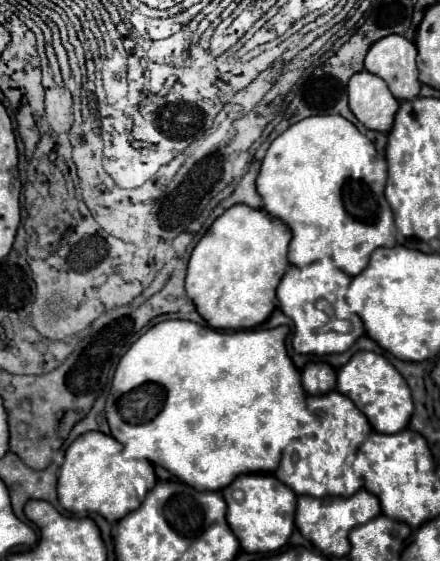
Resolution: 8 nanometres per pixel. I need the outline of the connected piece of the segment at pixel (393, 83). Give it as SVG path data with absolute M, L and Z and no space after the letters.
M389 34L369 48L365 70L383 78L399 102L413 100L421 90L415 56L417 48L411 40L399 34Z

